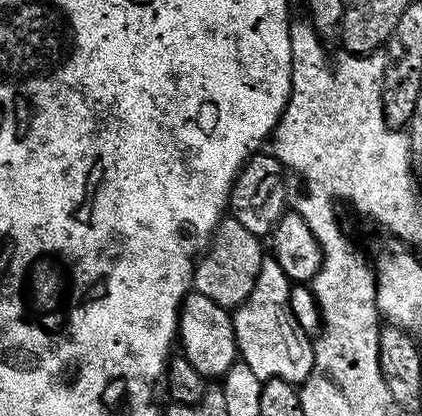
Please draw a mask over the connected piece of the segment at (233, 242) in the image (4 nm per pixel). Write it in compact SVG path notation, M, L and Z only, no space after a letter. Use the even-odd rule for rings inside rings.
M231 217L225 218L212 246L196 264L195 294L210 297L210 301L229 309L241 307L250 297L266 258L265 244L263 247L260 243L263 243L261 236L250 233L246 225Z

